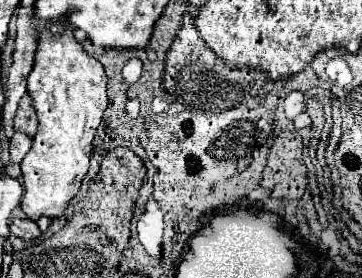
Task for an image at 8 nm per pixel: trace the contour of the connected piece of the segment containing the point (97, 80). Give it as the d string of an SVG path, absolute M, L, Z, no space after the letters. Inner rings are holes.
M60 20L48 22L46 30L40 34L36 60L26 86L38 116L38 132L32 140L32 148L22 160L24 196L20 208L26 218L36 222L42 216L60 218L70 200L78 194L82 178L88 172L92 138L108 106L108 98L102 64L82 50L72 28L64 26ZM56 28L60 30L58 34L54 34Z

